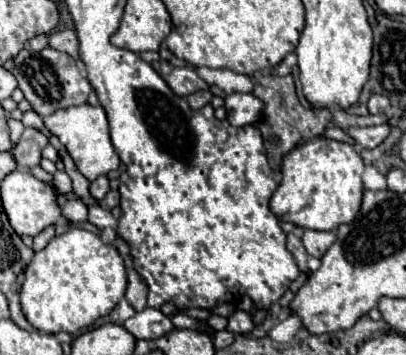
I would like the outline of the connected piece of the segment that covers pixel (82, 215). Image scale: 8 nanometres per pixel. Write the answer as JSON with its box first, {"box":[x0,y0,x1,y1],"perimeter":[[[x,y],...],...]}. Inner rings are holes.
{"box":[62,200,88,222],"perimeter":[[[70,200],[66,202],[66,206],[62,208],[62,216],[68,222],[86,222],[88,218],[88,208],[80,202],[80,200]]]}

